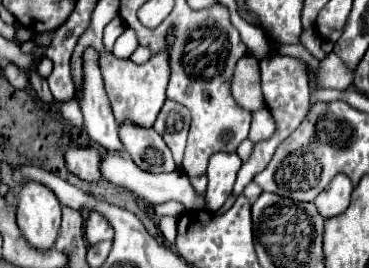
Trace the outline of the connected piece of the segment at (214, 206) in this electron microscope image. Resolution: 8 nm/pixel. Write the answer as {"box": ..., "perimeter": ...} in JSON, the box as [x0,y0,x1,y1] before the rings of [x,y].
{"box":[205,153,241,211],"perimeter":[[[215,153],[207,169],[207,191],[205,191],[205,211],[217,211],[233,191],[241,159],[237,153]]]}

